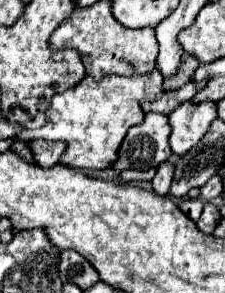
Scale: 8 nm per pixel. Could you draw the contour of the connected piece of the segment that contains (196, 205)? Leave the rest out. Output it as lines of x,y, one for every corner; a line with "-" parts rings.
197,198
197,200
183,200
181,204
179,204
179,208
193,220
193,222
197,222
199,220
199,216
201,216
201,210
203,210
203,202

